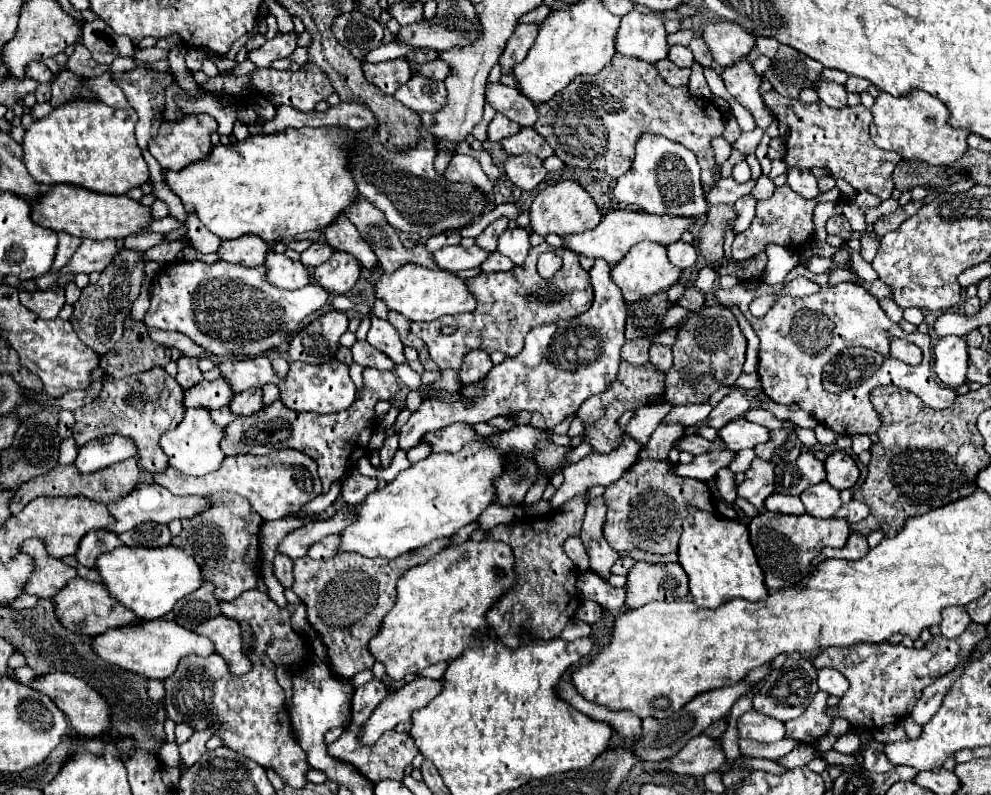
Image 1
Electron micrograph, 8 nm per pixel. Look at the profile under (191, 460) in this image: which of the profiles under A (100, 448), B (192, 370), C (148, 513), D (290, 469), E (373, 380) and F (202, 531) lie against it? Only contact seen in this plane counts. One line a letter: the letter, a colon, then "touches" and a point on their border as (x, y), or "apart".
A: apart
B: apart
C: apart
D: touches (198, 475)
E: touches (221, 442)
F: apart

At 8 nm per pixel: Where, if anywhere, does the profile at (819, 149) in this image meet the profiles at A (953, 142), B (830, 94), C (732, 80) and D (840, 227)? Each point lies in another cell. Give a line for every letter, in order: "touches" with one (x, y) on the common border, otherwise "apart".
A: touches (875, 143)
B: touches (832, 107)
C: touches (768, 107)
D: apart

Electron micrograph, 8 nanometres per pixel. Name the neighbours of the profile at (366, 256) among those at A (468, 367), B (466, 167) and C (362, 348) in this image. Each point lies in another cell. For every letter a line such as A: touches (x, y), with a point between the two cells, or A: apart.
A: apart
B: apart
C: apart

